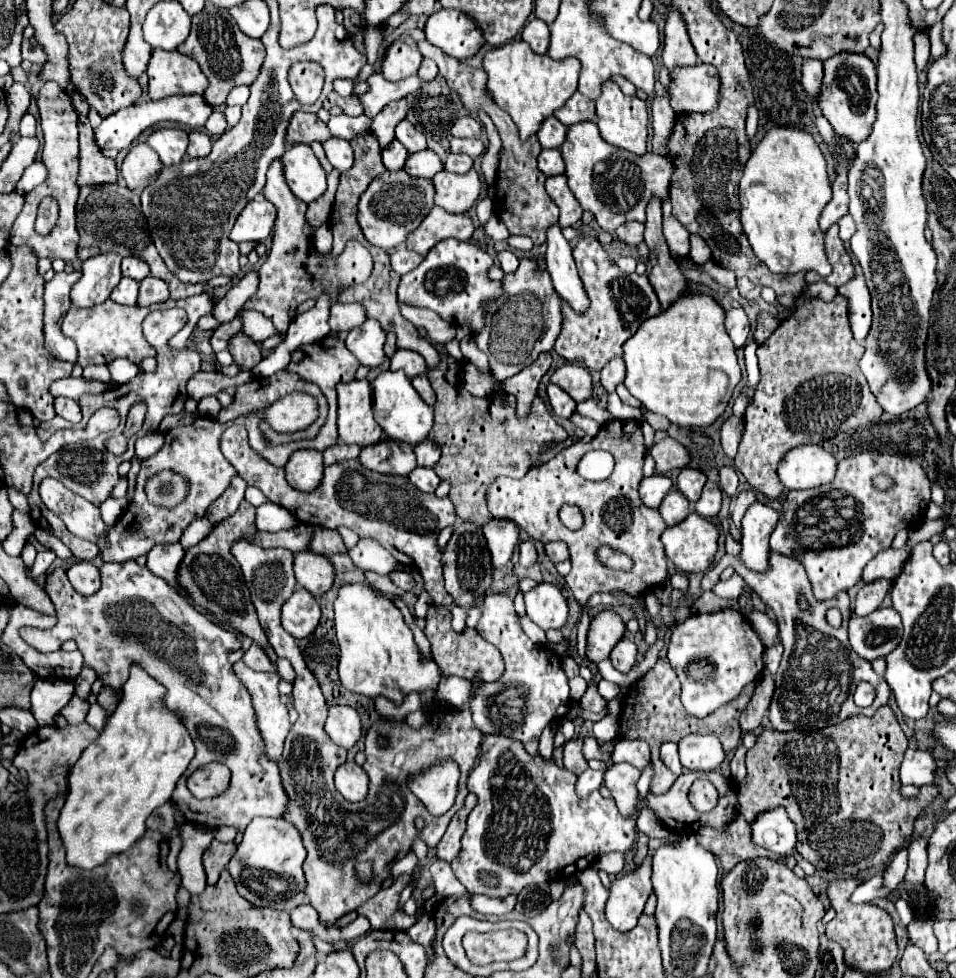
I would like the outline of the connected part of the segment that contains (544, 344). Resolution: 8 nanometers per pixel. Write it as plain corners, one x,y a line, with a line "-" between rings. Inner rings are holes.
520,259
518,271
504,277
504,295
488,309
486,327
474,339
478,349
488,355
492,375
500,383
534,363
542,351
550,351
560,325
560,297
554,293
550,275
538,269
534,261

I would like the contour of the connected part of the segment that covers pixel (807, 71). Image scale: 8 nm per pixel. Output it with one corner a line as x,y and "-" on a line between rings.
804,59
804,65
802,65
802,87
806,89
808,95
818,97
820,85
822,85
822,61

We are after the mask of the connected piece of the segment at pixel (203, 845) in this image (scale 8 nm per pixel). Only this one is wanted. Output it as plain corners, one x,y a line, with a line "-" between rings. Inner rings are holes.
182,823
180,839
182,839
182,849
178,853
177,866
182,877
182,886
190,895
198,895
206,887
202,853
208,849
214,835
206,827
194,823

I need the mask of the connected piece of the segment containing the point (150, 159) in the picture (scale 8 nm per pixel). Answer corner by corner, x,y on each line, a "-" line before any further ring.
134,145
124,159
120,173
128,189
144,189
148,187
150,179
160,173
160,169
162,163
148,145

